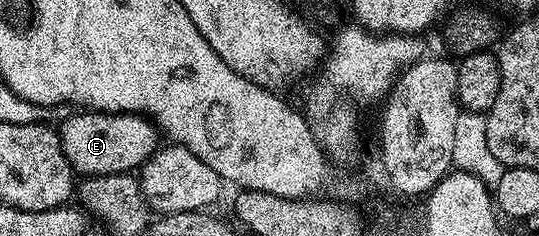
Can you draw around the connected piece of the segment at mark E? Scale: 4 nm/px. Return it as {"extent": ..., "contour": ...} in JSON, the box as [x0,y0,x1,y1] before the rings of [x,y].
{"extent":[59,110,162,177],"contour":[[[81,110],[64,124],[59,124],[60,148],[70,161],[72,170],[80,177],[132,173],[161,146],[162,135],[157,124],[139,113],[109,113]]]}

